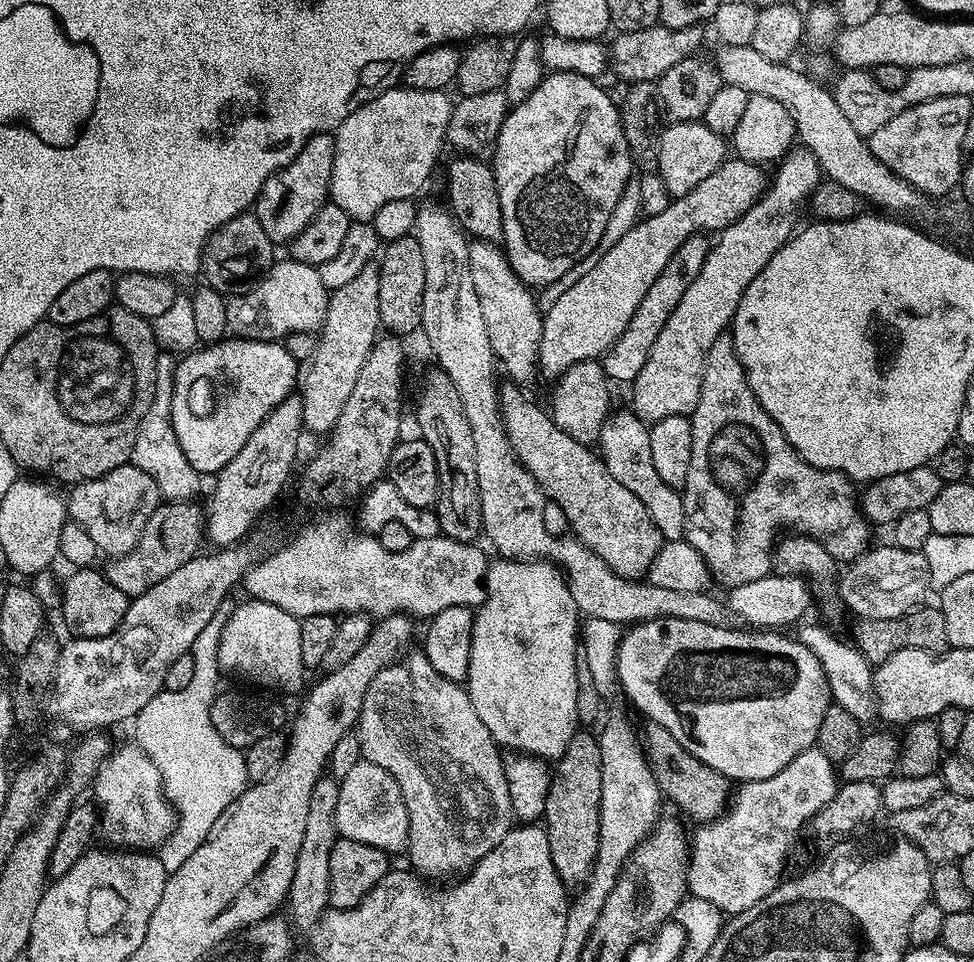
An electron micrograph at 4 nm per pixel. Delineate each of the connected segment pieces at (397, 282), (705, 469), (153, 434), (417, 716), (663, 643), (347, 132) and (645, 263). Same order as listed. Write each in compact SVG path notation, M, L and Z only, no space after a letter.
M415 235L389 240L383 245L378 263L378 310L381 325L389 333L408 338L412 331L420 328L422 318L422 298L426 290L426 262L422 262L422 246Z
M725 334L720 336L710 346L710 350L704 356L704 373L702 374L702 390L698 398L698 406L691 414L693 444L690 450L690 474L686 474L686 482L682 489L684 498L684 535L683 539L688 541L694 550L698 550L704 556L704 561L708 564L708 571L711 579L720 584L725 584L725 589L731 590L738 586L746 586L746 582L754 582L754 578L762 578L772 572L772 550L776 546L778 537L785 530L791 530L796 534L813 536L838 562L851 562L860 556L869 547L868 531L870 525L864 513L860 510L860 501L858 499L858 488L853 481L840 472L831 472L810 466L790 446L790 442L782 434L778 422L762 410L758 398L754 398L754 390L750 390L748 379L744 373L744 368L740 365L738 354L734 350L734 342L731 335Z
M160 354L156 357L154 402L150 402L150 410L142 414L142 422L138 422L138 434L134 438L131 458L131 463L138 470L145 471L157 483L161 497L168 502L191 501L202 480L201 472L194 470L186 454L182 454L182 446L178 446L178 434L174 434L172 425L172 383L177 363L177 357L172 354Z
M423 651L411 652L407 653L408 657L405 655L399 662L393 662L387 668L383 668L370 682L360 707L358 721L360 754L363 759L382 766L382 770L386 770L386 774L390 774L398 782L398 790L402 790L402 798L406 802L406 814L408 815L406 857L408 856L409 862L413 864L409 865L424 878L452 876L455 872L464 874L468 869L474 867L483 856L490 854L490 850L494 850L494 846L498 846L498 842L502 842L502 838L506 838L508 831L514 827L514 813L510 798L510 786L508 785L508 773L504 770L504 756L500 745L490 734L490 730L486 730L486 726L482 726L482 718L478 718L467 691L457 681L442 678L442 674L438 674L438 670L434 670L434 666L430 666Z
M660 616L657 620L642 620L627 629L623 633L620 645L617 648L616 681L619 691L653 724L662 726L674 734L674 738L698 762L710 766L710 770L718 770L729 782L747 782L750 780L761 780L770 778L782 770L798 754L802 754L816 743L818 726L822 726L822 714L826 714L830 703L828 690L828 679L814 654L805 646L799 638L792 640L788 634L777 634L772 630L744 630L739 632L733 626L721 626L718 624L707 624L706 622L690 622L686 618L674 618L673 616Z
M397 86L386 90L378 98L374 98L369 104L361 104L358 110L354 110L344 119L334 135L336 145L334 146L334 170L330 170L330 182L328 183L328 194L331 203L337 204L346 215L356 222L368 222L374 214L378 214L378 206L386 206L386 202L398 202L399 200L410 200L419 197L419 192L423 190L424 183L432 176L432 171L436 168L436 163L440 160L440 151L446 148L446 137L448 134L448 123L454 103L453 97L448 97L447 91L435 92L434 90L414 90Z
M739 158L725 159L724 163L718 166L718 170L714 170L714 174L709 174L703 182L698 182L698 186L690 190L690 194L682 194L669 199L666 210L645 215L636 221L633 228L626 230L626 234L622 234L618 242L607 245L583 269L585 272L573 284L569 283L562 294L554 297L551 301L552 305L543 313L539 375L559 378L565 370L578 362L603 357L608 348L618 340L622 330L626 330L626 326L630 324L630 318L634 318L634 310L638 310L642 298L646 298L646 290L654 286L654 278L662 274L666 262L670 262L678 246L682 246L686 238L697 234L719 234L726 226L742 218L746 210L750 210L750 206L760 197L766 187L766 172L764 176L763 170L765 169L759 163Z

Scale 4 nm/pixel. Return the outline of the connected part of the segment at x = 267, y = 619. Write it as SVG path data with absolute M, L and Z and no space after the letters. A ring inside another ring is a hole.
M251 598L245 599L245 601L245 604L238 605L234 610L231 609L228 621L222 630L221 644L218 646L218 662L220 663L221 669L223 669L225 673L233 672L236 676L249 676L250 679L257 680L260 684L269 684L270 687L277 688L280 692L296 692L300 687L303 689L305 687L304 675L306 675L306 669L302 662L302 630L300 629L300 620L290 614L286 614L286 610L278 610L278 606L270 606L270 602L262 602L261 600Z

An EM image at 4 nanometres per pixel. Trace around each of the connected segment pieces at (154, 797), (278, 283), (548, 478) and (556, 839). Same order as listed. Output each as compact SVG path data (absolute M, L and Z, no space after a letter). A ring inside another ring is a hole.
M135 742L124 744L120 749L109 751L104 763L96 771L94 789L96 788L95 807L98 809L98 832L104 835L105 845L116 850L156 850L166 842L166 838L176 828L176 811L164 797L164 783L158 774L158 766L150 762L150 758L140 745Z
M277 259L248 292L228 300L226 318L239 339L280 342L295 332L316 332L324 323L329 295L329 288L322 286L317 265Z
M504 382L499 385L498 391L500 417L504 419L504 429L514 454L520 460L521 466L538 482L545 497L560 507L561 514L568 519L568 524L572 527L569 528L571 535L581 540L594 554L598 554L598 558L602 558L602 562L606 562L606 566L610 566L610 570L614 570L614 574L618 574L623 580L635 581L643 577L654 562L662 543L658 526L654 526L646 506L642 506L642 502L638 502L638 498L634 498L634 494L630 494L630 490L626 490L626 486L622 486L622 482L618 482L618 478L614 478L614 474L606 470L603 459L589 445L570 438L553 422L545 409L543 412L538 405L531 404L520 393L523 392L521 385Z
M578 730L565 754L557 760L551 777L542 817L551 861L565 887L578 888L592 872L600 833L602 762L597 735L588 730Z

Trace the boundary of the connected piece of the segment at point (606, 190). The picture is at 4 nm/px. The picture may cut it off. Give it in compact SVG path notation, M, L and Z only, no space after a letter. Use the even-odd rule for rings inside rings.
M549 71L545 75L544 81L538 86L538 90L534 90L534 94L530 94L530 98L526 98L526 102L515 105L502 122L502 130L496 139L496 150L490 157L490 171L494 174L498 186L498 198L500 199L498 207L504 231L502 247L508 256L508 262L514 274L523 284L547 286L556 280L564 280L567 277L567 272L575 264L583 265L601 247L600 239L606 230L606 222L610 222L610 218L614 214L614 206L618 206L624 193L624 187L633 179L632 155L626 146L626 134L620 121L620 109L617 101L615 99L612 101L596 84L599 83L590 76Z

